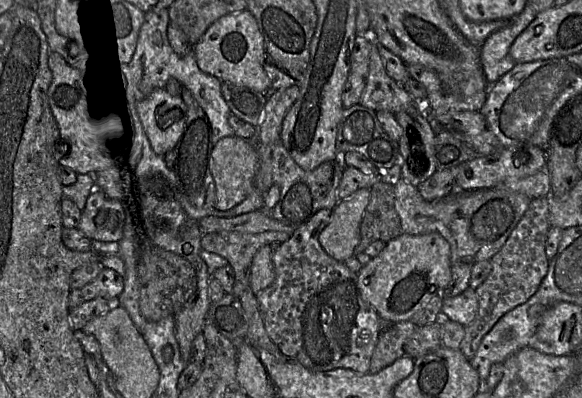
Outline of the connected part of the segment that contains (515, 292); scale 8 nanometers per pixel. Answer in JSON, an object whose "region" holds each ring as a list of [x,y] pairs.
{"region":[[[547,197],[531,199],[529,207],[503,247],[490,259],[492,269],[486,280],[476,289],[478,309],[474,320],[464,326],[460,351],[470,361],[482,338],[507,312],[525,303],[539,288],[547,274],[549,261],[545,243],[551,224]]]}

